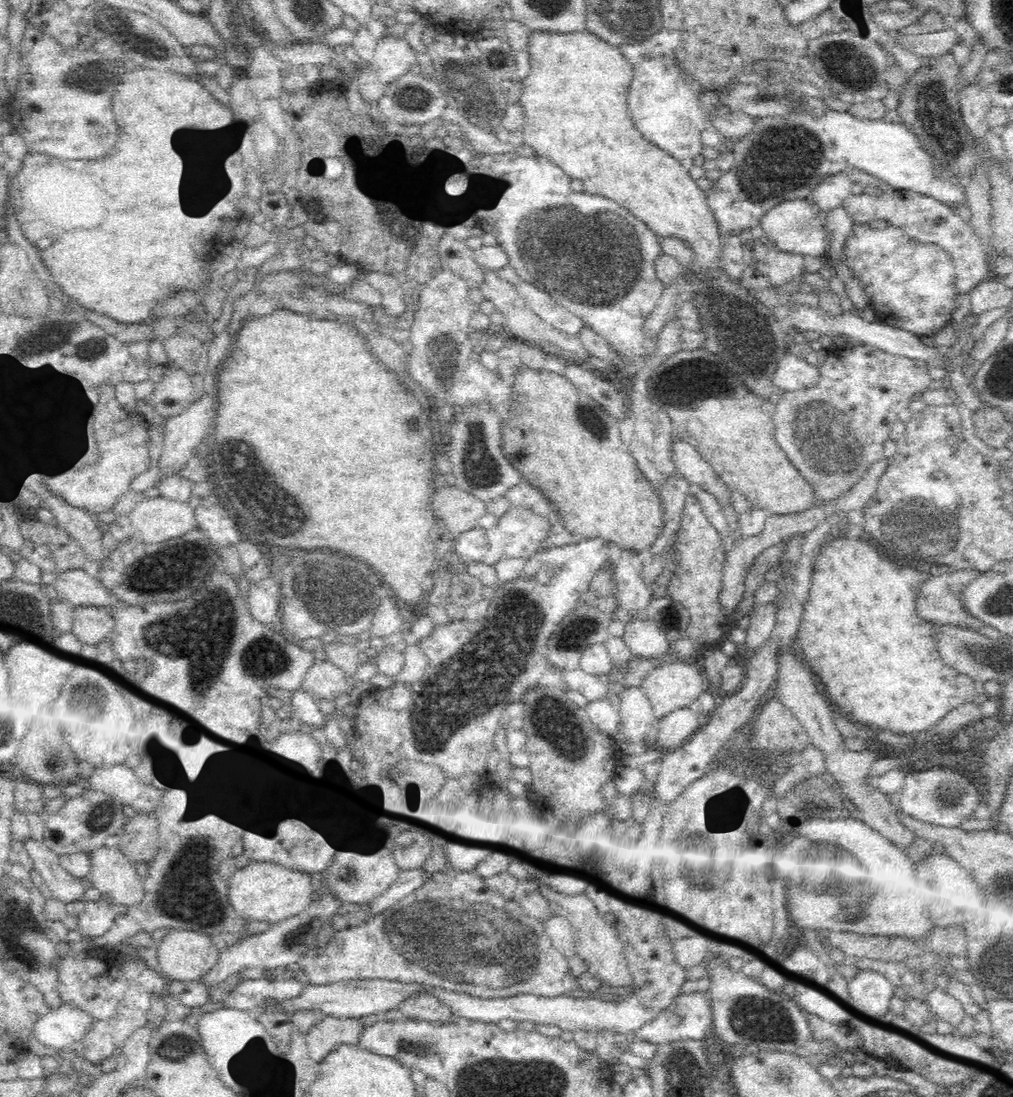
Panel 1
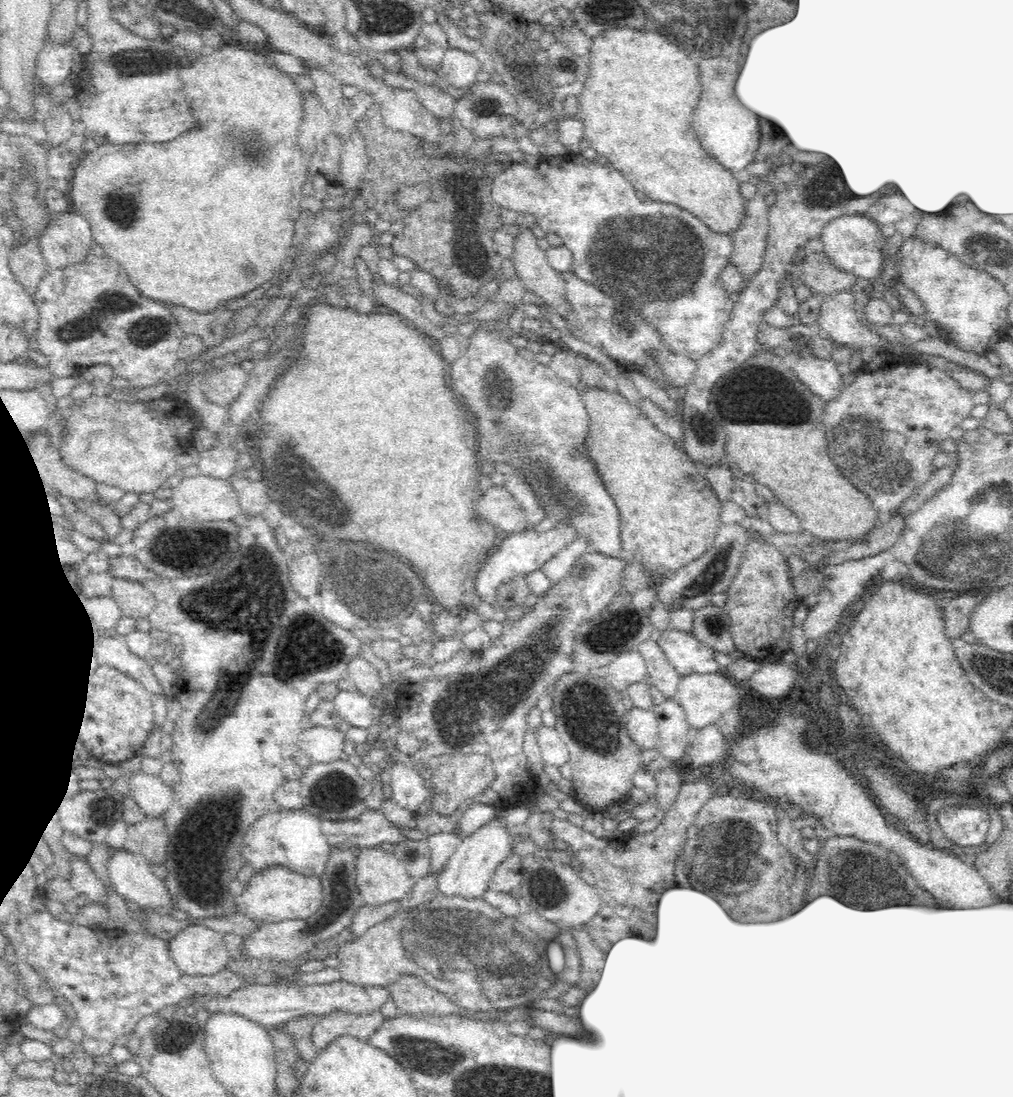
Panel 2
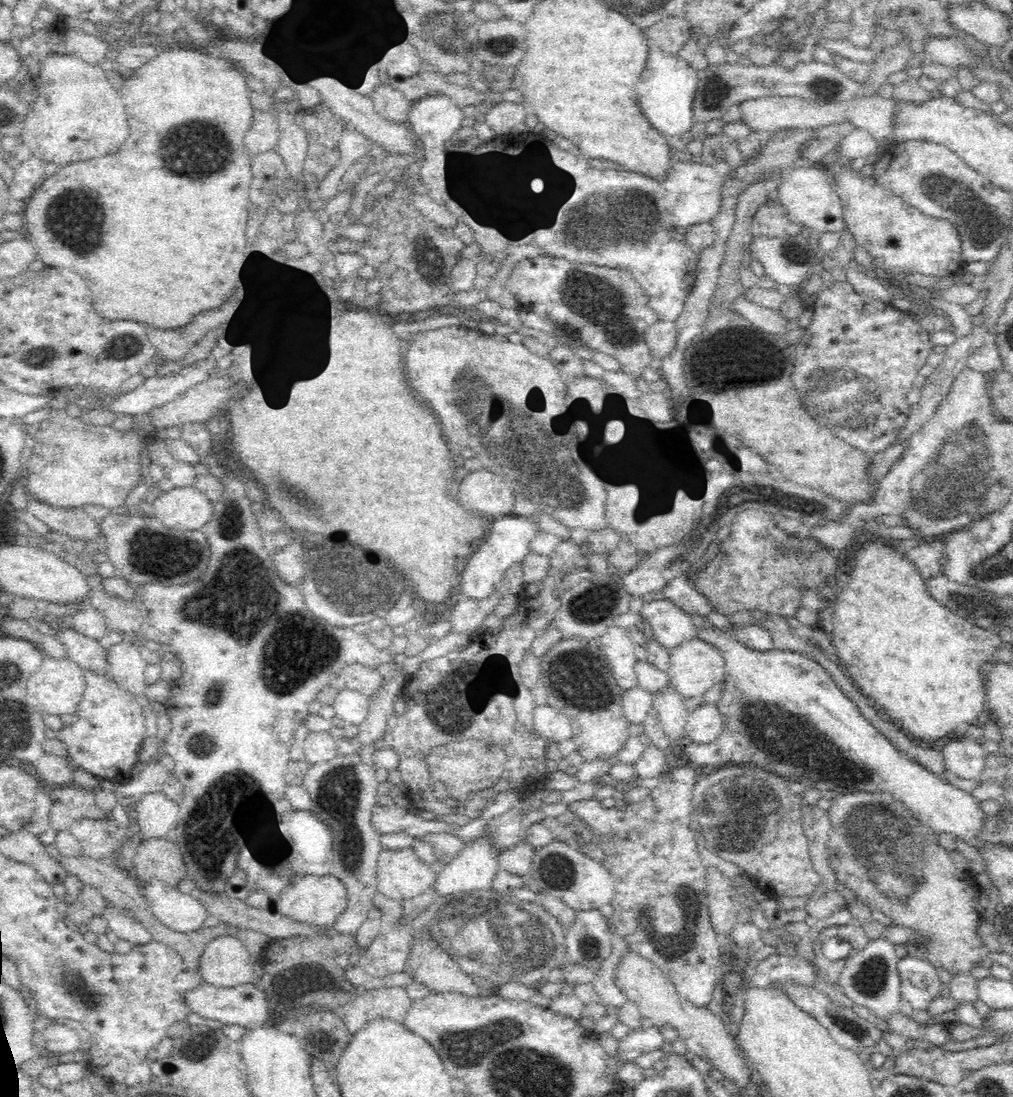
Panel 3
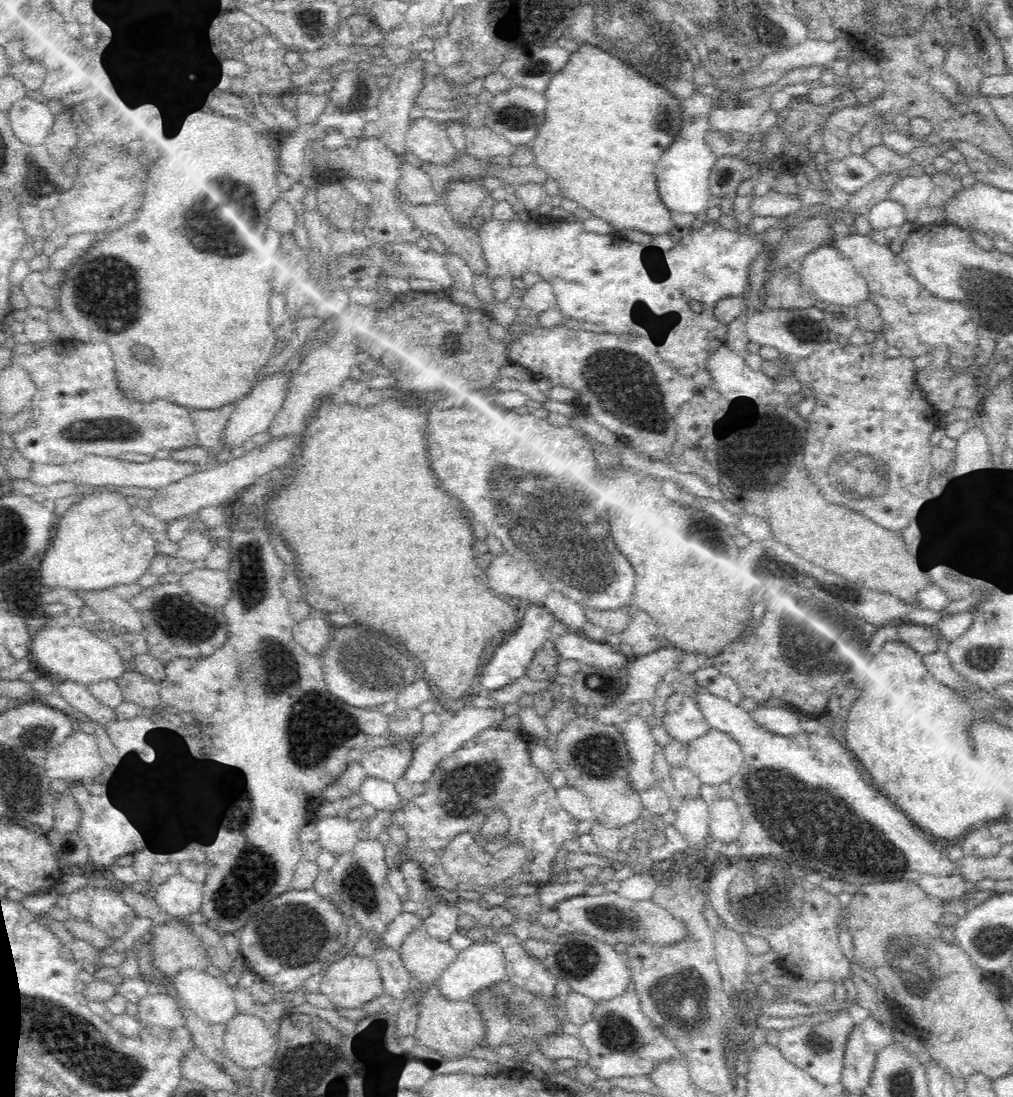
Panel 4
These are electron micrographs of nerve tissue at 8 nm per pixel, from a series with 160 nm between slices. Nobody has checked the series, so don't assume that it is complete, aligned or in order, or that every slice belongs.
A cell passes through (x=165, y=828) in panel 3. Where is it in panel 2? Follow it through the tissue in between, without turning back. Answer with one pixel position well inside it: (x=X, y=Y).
(x=153, y=797)

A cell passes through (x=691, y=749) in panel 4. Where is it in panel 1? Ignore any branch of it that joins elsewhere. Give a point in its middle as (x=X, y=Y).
(x=671, y=688)

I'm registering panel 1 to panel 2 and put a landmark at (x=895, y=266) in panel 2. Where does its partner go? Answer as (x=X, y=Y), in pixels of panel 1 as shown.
(x=837, y=247)

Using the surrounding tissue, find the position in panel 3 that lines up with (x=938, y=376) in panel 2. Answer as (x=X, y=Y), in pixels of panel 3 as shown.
(x=904, y=317)

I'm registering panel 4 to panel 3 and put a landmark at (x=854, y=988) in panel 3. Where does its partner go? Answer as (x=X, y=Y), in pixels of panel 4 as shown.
(x=871, y=1072)

